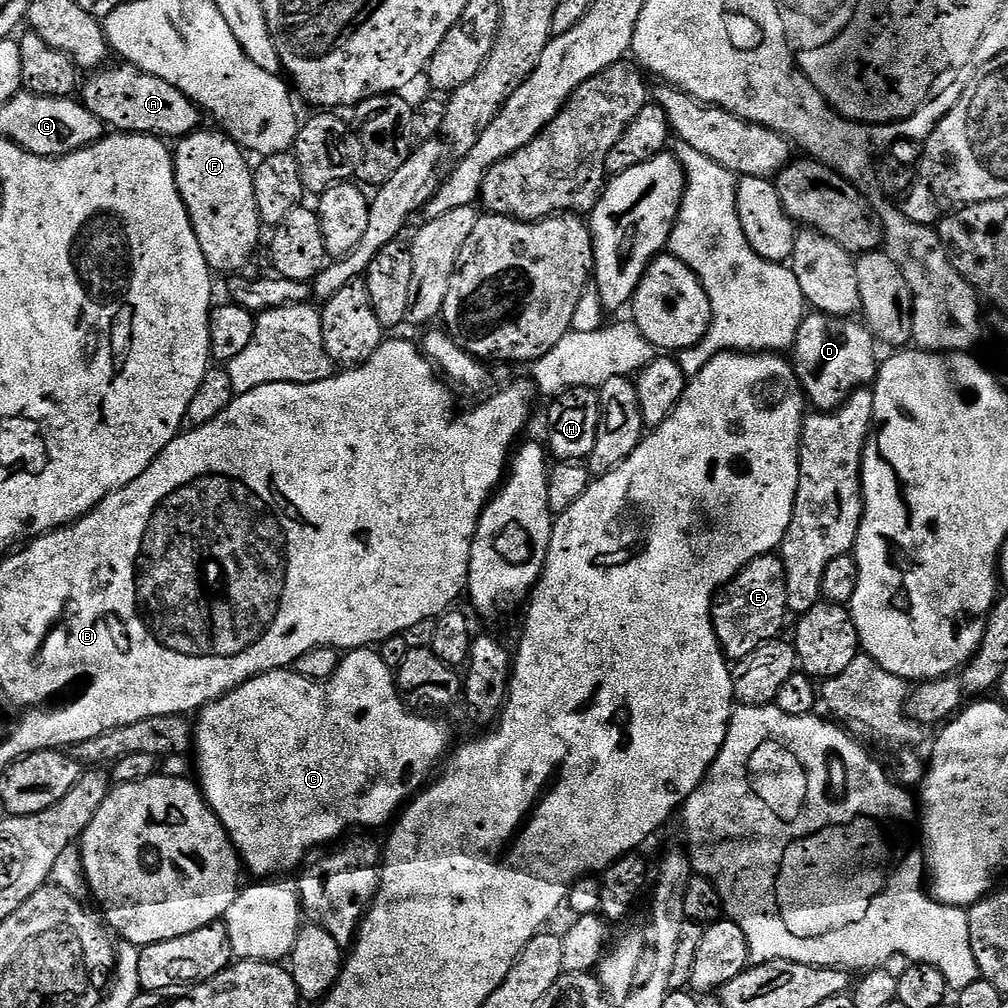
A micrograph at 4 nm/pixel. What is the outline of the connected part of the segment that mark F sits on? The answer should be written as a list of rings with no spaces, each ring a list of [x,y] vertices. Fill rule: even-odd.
[[[204,131],[183,137],[174,148],[176,185],[208,267],[216,274],[240,274],[255,254],[262,231],[254,198],[253,169],[244,161],[240,145],[223,131]]]

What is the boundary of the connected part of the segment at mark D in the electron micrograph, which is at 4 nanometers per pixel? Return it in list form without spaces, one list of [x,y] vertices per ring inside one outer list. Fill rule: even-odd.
[[[813,311],[805,315],[796,331],[796,340],[790,349],[790,372],[796,375],[802,391],[808,395],[817,413],[841,408],[849,396],[871,385],[876,378],[878,359],[872,353],[874,341],[868,329],[851,319],[824,316]]]

